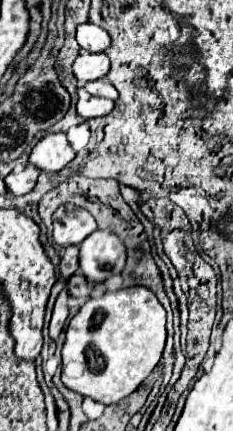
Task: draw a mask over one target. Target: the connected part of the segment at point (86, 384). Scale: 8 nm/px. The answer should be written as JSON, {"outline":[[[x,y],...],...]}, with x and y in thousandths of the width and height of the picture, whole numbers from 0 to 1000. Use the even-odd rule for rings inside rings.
{"outline":[[[584,661],[378,694],[309,735],[266,805],[266,889],[429,935],[506,935],[661,861],[712,800],[712,722],[644,671]]]}

